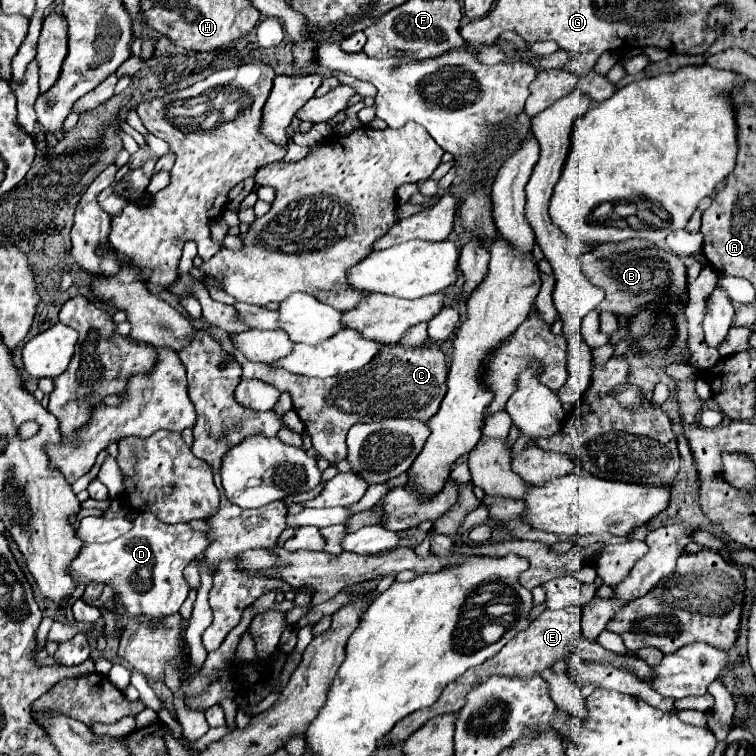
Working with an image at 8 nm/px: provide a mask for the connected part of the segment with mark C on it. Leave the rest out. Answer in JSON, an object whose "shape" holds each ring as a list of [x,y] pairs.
{"shape":[[[384,344],[382,352],[358,372],[346,372],[334,378],[306,378],[284,370],[272,370],[268,364],[250,362],[242,352],[234,352],[242,366],[242,378],[256,378],[272,384],[292,396],[292,404],[304,422],[314,450],[330,464],[346,458],[346,432],[356,422],[378,422],[384,418],[416,418],[428,422],[440,408],[446,394],[446,358],[438,346],[402,348],[402,344]]]}

